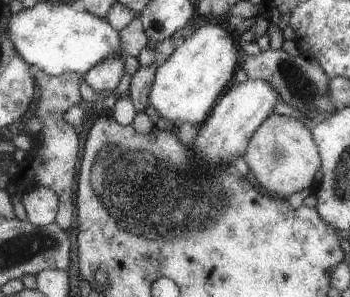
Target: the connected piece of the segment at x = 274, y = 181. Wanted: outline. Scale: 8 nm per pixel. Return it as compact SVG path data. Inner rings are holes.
M270 114L252 134L250 144L246 146L246 154L242 158L248 164L252 182L258 182L258 186L272 194L272 198L288 200L290 194L310 188L318 166L322 166L318 154L320 150L312 136L312 130L302 120L292 116Z

